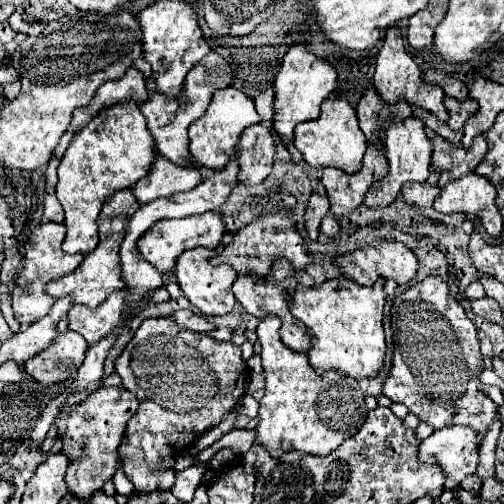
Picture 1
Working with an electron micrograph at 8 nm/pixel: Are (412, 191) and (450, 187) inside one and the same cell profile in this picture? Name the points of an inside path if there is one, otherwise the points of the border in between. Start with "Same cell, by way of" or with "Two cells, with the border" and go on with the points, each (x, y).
Two cells, with the border (432, 206), (435, 203), (435, 200), (437, 199), (438, 193), (440, 193), (440, 188), (438, 184)

